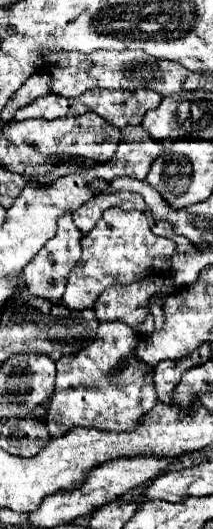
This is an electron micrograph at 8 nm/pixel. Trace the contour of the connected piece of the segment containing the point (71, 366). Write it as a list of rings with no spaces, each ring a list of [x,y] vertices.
[[[102,321],[98,327],[96,339],[82,351],[74,355],[66,355],[55,362],[56,380],[55,390],[51,396],[46,426],[50,437],[60,437],[60,433],[66,433],[70,427],[92,427],[100,431],[128,431],[152,405],[156,405],[156,391],[154,391],[154,381],[152,381],[152,367],[144,365],[136,357],[128,357],[120,369],[116,369],[118,361],[124,357],[122,353],[136,353],[136,343],[138,335],[134,329],[130,329],[122,321]]]

